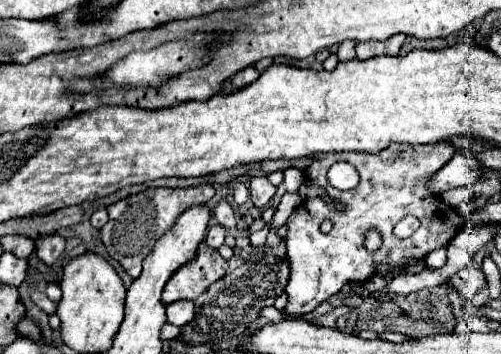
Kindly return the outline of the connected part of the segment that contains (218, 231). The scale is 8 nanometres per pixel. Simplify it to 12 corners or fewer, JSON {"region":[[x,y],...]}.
{"region":[[221,224],[211,226],[205,244],[219,250],[225,238],[225,228]]}

